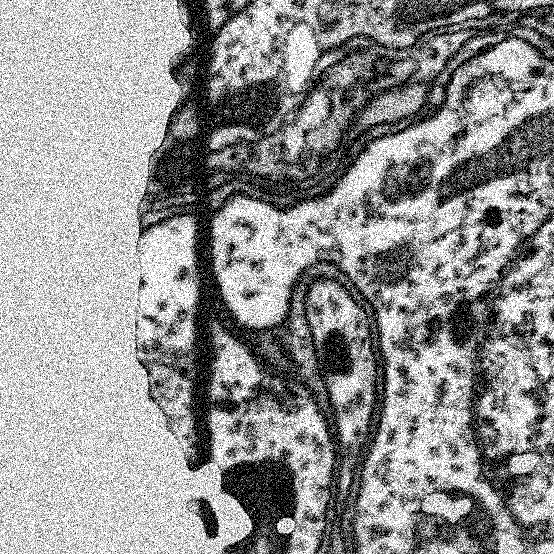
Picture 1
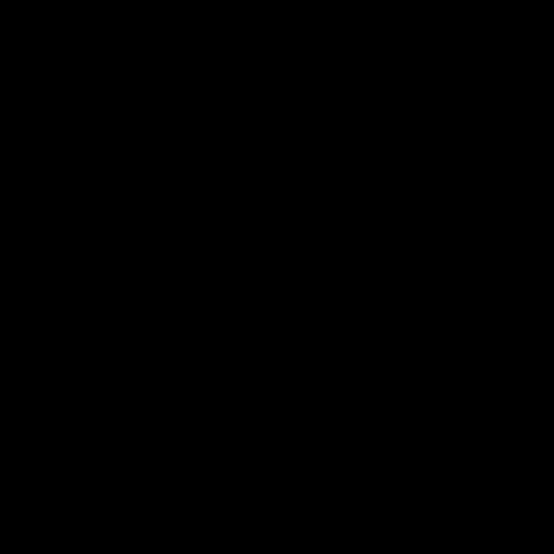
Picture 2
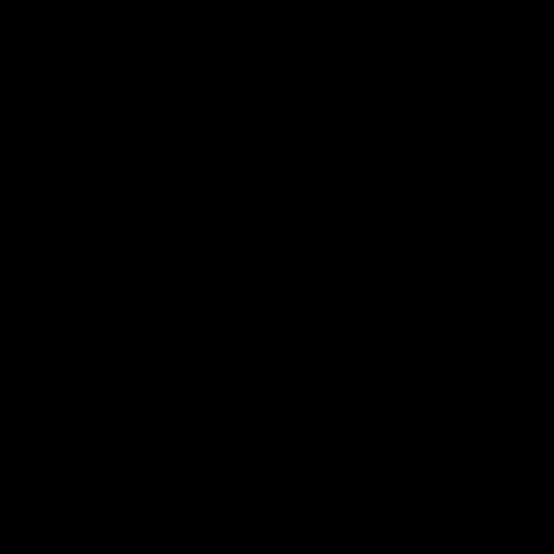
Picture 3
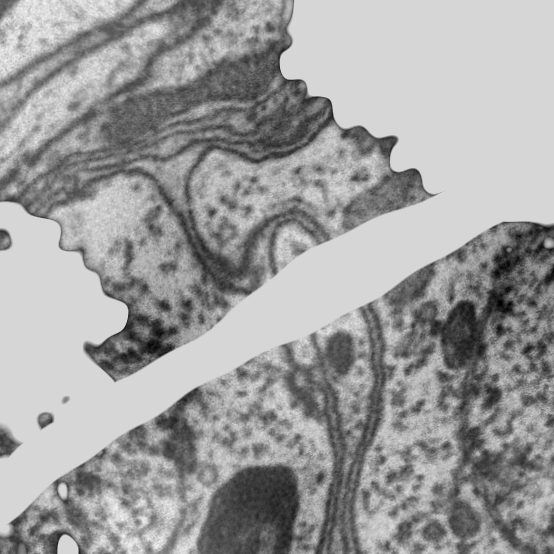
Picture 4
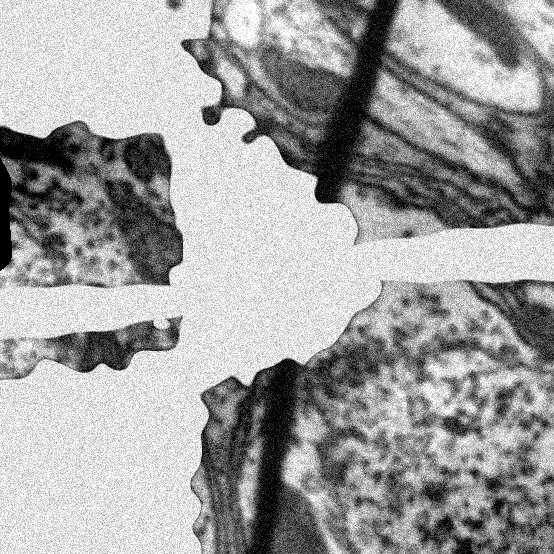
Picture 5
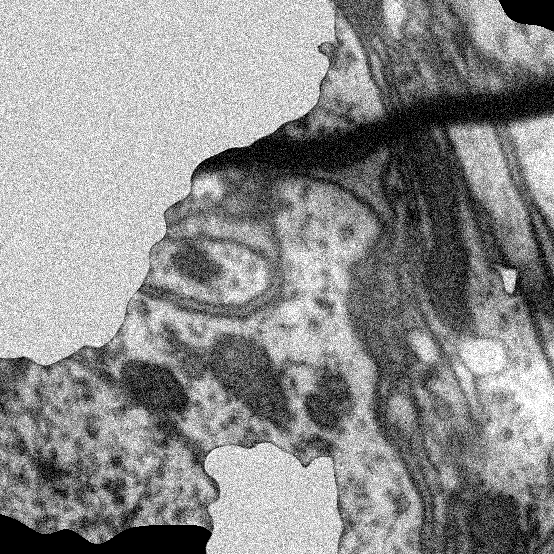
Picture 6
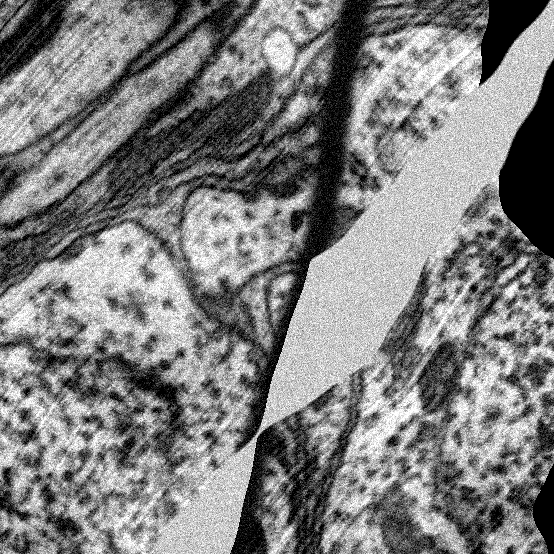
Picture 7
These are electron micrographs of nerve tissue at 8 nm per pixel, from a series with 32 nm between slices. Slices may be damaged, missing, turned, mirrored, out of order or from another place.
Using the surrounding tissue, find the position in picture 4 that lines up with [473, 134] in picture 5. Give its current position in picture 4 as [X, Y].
[15, 118]

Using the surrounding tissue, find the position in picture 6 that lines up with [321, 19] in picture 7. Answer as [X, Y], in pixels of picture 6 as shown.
[496, 414]

